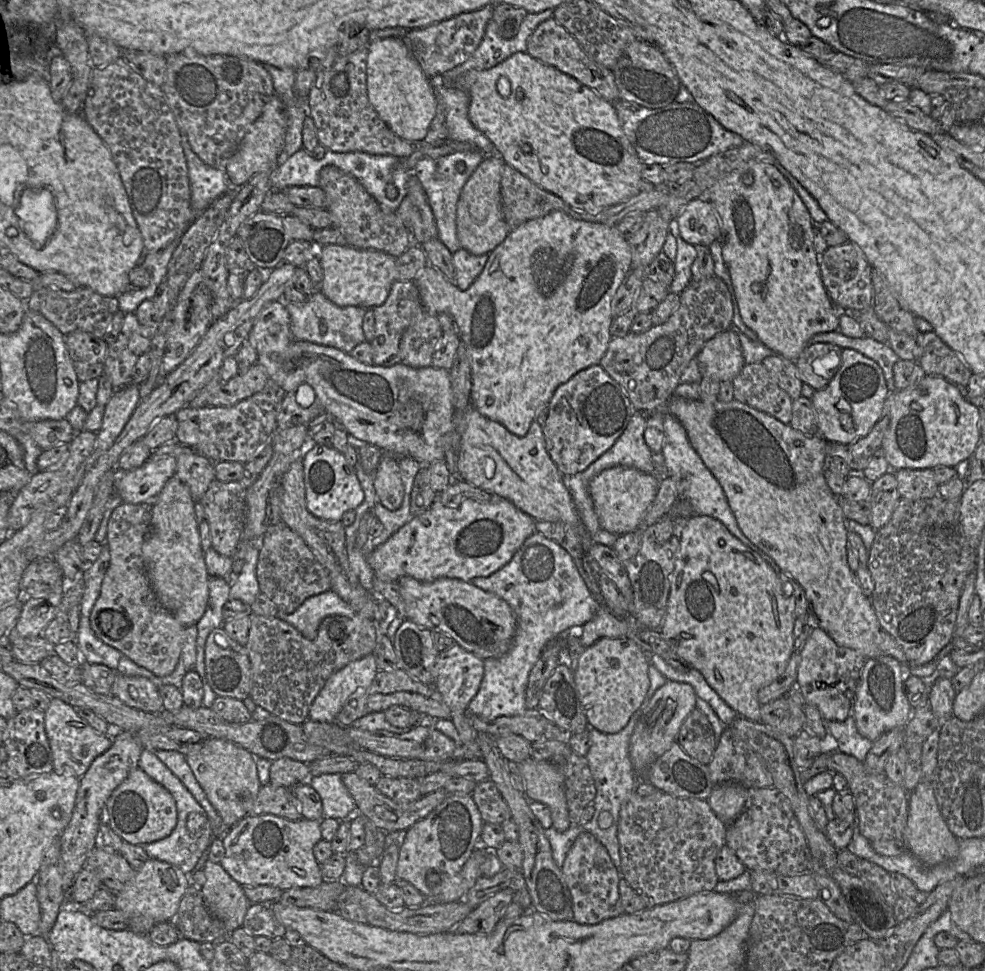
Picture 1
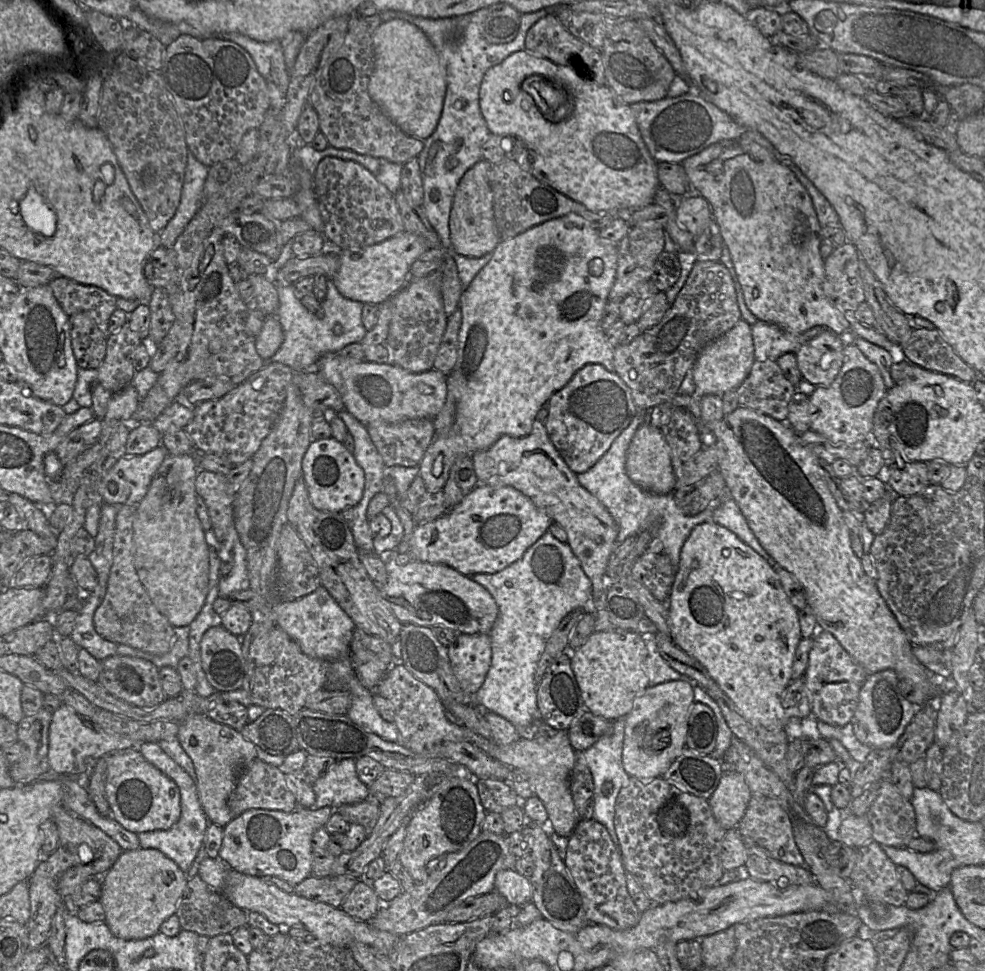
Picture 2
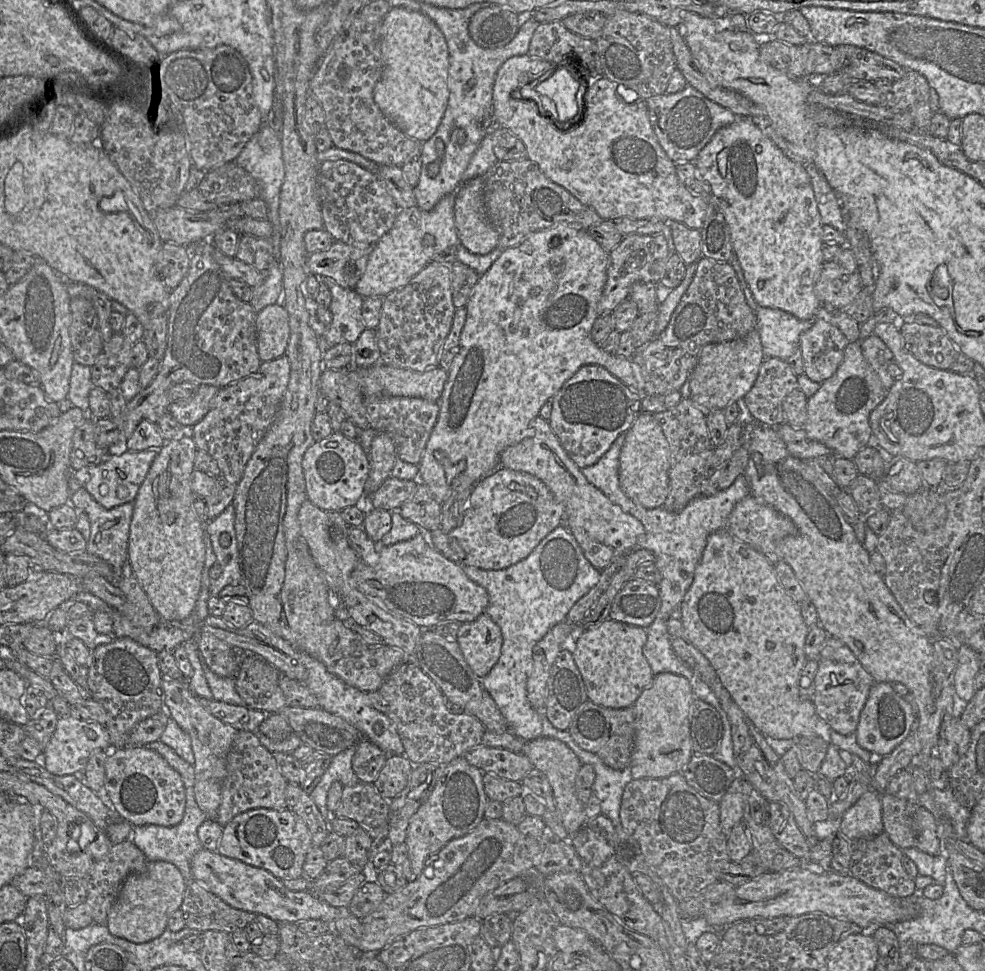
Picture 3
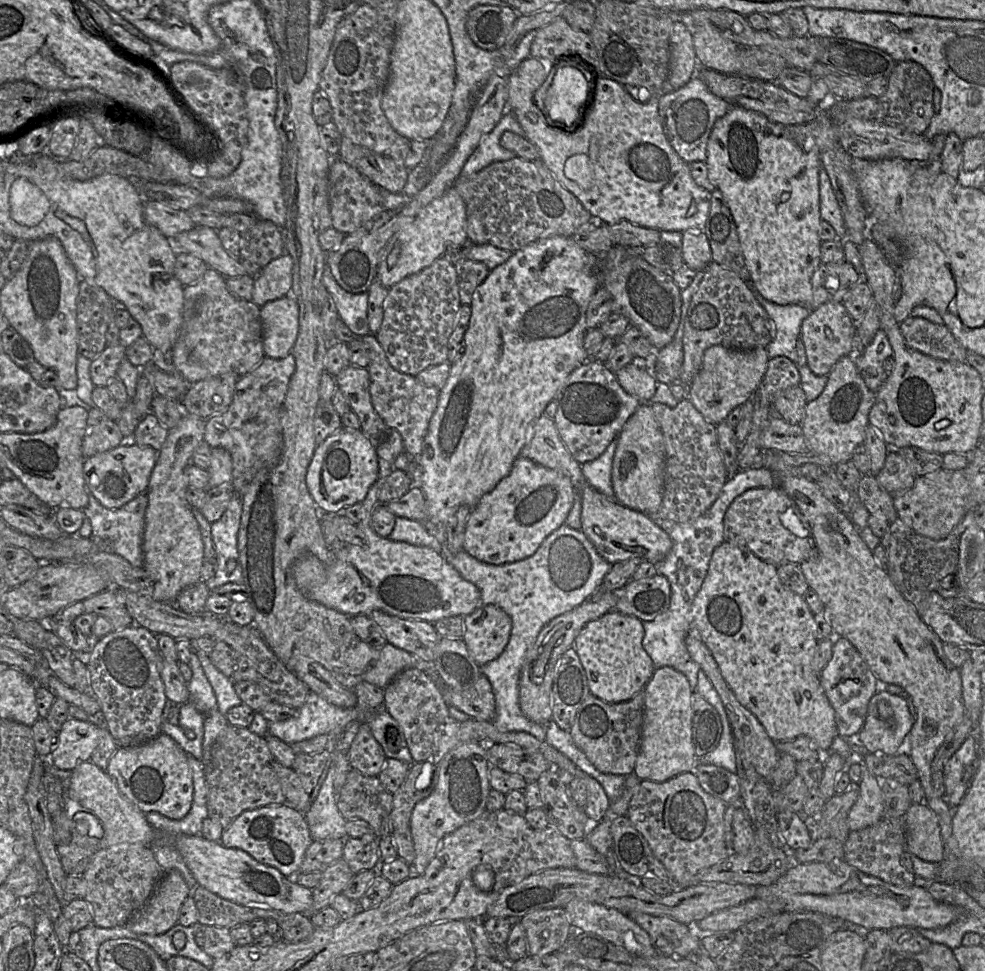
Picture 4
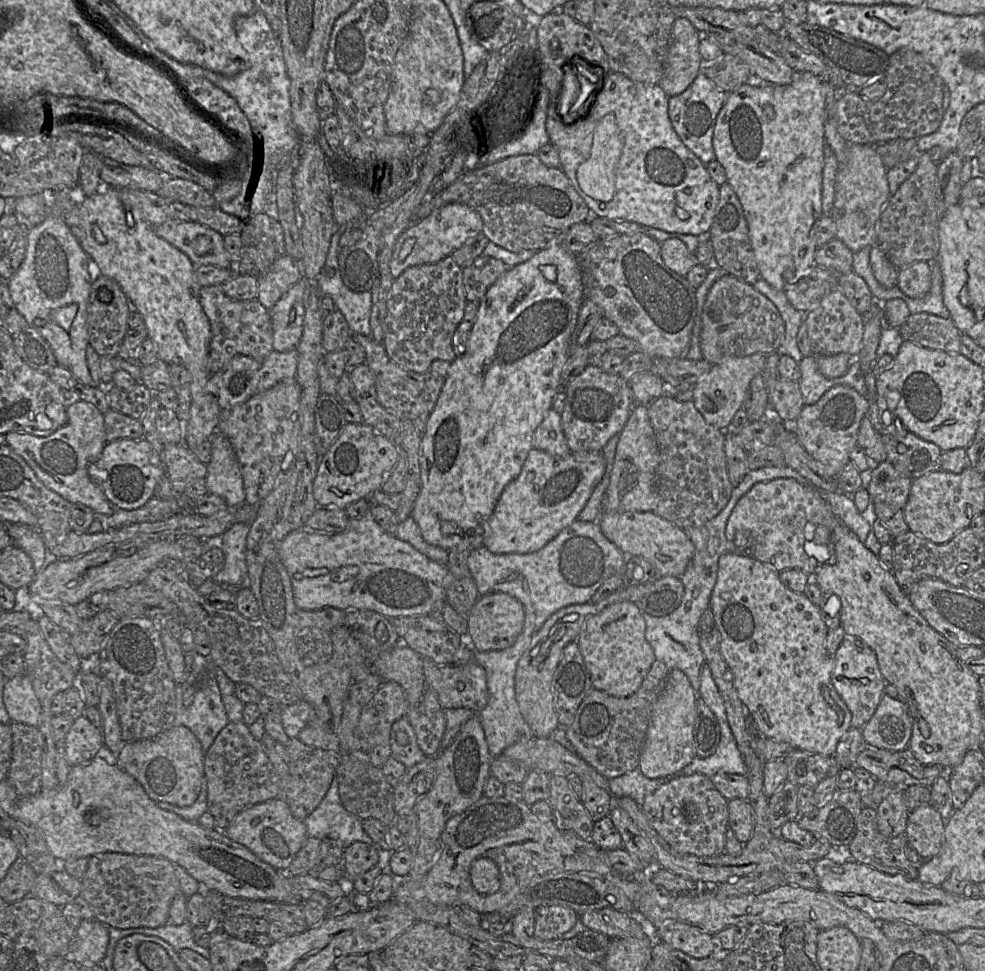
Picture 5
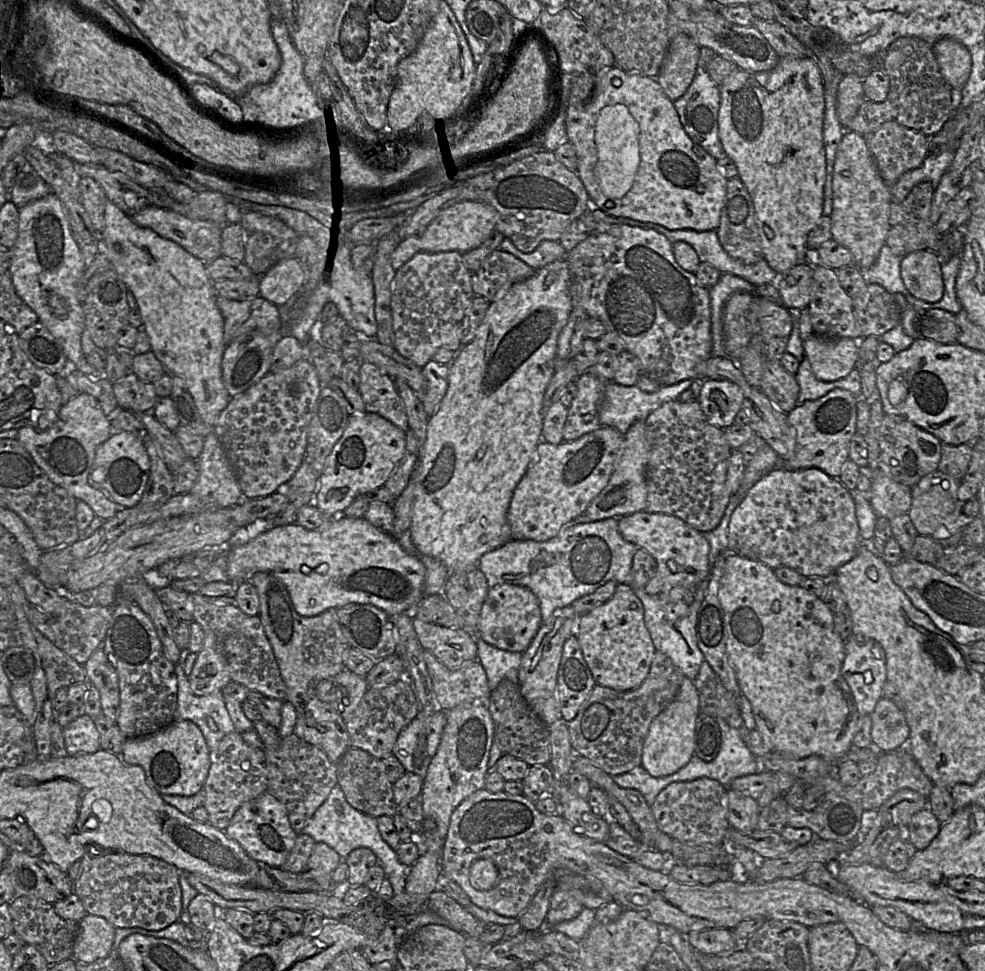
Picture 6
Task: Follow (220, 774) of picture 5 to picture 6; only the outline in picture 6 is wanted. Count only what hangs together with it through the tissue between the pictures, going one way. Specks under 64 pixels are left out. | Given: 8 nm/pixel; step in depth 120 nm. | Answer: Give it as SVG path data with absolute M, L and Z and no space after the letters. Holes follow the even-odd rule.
M236 730L225 735L219 746L210 751L211 764L203 786L206 795L204 808L209 815L208 822L223 831L225 831L235 812L242 804L258 797L267 790L267 768L264 750L247 745L242 739L241 733Z

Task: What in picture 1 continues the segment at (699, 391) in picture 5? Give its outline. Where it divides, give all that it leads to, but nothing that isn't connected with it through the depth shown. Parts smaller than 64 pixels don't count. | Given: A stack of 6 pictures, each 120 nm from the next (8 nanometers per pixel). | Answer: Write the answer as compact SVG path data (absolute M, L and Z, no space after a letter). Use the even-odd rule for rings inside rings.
M732 329L708 340L697 354L702 377L718 381L733 381L745 365L741 343Z

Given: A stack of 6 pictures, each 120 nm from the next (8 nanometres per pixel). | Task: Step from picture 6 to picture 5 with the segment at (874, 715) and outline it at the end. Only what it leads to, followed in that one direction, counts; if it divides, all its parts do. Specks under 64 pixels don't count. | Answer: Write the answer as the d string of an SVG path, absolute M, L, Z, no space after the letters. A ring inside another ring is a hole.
M884 693L871 719L863 726L867 746L901 751L908 747L912 720L907 705Z

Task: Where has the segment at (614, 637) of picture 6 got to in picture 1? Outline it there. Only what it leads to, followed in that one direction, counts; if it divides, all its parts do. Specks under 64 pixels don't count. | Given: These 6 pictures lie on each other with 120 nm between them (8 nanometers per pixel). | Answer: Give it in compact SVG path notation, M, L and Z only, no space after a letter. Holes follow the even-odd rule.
M601 638L584 649L574 671L578 698L586 715L588 727L604 734L615 734L642 708L650 687L648 655L633 640Z

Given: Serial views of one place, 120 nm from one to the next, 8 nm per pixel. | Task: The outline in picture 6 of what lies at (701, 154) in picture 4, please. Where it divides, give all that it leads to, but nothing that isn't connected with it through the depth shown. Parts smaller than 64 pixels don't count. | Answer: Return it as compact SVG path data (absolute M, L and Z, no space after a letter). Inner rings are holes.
M700 63L697 67L696 75L685 94L673 102L680 122L688 136L696 145L699 145L716 160L727 156L718 133L720 101L720 86L710 77L705 68L705 64Z

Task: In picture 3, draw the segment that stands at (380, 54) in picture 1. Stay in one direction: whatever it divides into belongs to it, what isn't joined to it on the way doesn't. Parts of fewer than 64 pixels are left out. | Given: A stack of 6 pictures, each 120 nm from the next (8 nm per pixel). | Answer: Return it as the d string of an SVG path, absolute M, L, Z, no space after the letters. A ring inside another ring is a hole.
M402 7L391 8L381 24L382 74L373 90L374 102L389 122L423 143L436 132L448 105L445 37L428 16Z

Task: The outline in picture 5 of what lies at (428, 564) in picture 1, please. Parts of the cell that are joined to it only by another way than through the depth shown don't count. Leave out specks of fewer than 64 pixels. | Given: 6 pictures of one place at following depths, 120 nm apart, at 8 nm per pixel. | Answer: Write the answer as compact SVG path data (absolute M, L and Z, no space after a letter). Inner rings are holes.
M533 447L517 478L503 489L489 518L482 545L494 554L529 554L542 549L572 524L605 473L601 451L571 452L556 458Z

